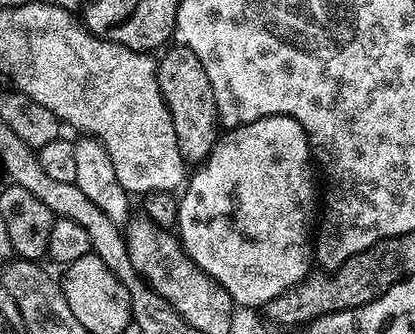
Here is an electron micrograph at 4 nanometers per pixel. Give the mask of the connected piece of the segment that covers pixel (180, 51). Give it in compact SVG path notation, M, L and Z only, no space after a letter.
M182 45L174 46L168 46L158 56L155 76L161 97L171 114L173 133L177 133L177 145L184 160L188 164L198 165L211 152L211 147L217 138L213 91L209 85L209 77L205 77L205 69L201 69L201 61L197 61L197 53Z

